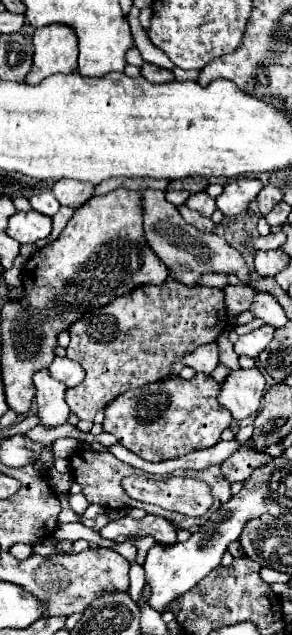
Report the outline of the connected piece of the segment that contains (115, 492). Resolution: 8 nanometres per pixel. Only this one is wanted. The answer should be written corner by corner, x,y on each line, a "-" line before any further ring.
76,452
72,456
72,476
74,480
82,486
84,496
88,498
90,504
100,504
104,508
111,508
112,510
126,509
126,508
144,508
148,513
158,515
167,520
175,522
180,529
188,529
192,524
204,524
210,518
210,510
202,516
202,518
188,518
188,516
180,515
175,511
165,510
159,506
152,504
144,504
130,498
121,486
122,478
132,474
142,474
140,470
120,462
116,456
112,456
110,452
98,454
98,452

